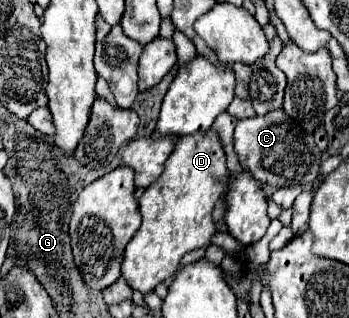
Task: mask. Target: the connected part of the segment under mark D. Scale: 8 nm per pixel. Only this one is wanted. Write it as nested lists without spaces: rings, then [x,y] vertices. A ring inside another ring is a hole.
[[[213,128],[175,140],[163,174],[139,198],[143,224],[125,248],[121,276],[133,290],[141,294],[155,290],[157,284],[175,276],[185,252],[209,246],[209,238],[215,234],[213,208],[227,192],[227,186],[229,172],[225,166],[225,152]]]

